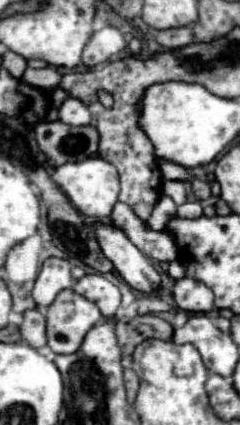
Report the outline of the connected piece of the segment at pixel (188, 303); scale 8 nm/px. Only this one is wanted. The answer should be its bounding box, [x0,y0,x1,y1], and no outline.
[174,278,214,312]

